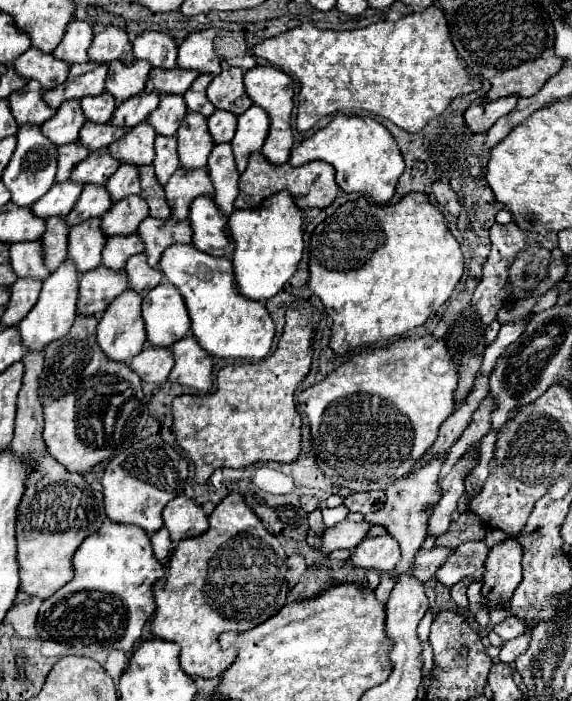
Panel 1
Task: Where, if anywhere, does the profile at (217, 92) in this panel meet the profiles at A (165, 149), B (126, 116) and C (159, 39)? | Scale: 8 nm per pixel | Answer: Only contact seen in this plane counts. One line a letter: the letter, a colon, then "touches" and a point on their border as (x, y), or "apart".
A: apart
B: apart
C: apart

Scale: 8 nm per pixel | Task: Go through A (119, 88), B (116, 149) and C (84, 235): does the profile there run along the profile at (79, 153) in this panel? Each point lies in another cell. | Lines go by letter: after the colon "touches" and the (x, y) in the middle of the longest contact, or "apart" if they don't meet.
A: apart
B: apart
C: apart

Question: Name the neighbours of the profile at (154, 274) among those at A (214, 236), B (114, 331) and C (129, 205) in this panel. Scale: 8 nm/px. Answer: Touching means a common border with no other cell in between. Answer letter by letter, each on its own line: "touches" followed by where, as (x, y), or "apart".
A: apart
B: touches (135, 290)
C: apart

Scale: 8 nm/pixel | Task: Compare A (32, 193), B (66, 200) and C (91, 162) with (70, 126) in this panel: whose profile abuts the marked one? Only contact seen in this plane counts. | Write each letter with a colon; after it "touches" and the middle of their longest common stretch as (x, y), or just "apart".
A: touches (47, 137)
B: apart
C: apart

